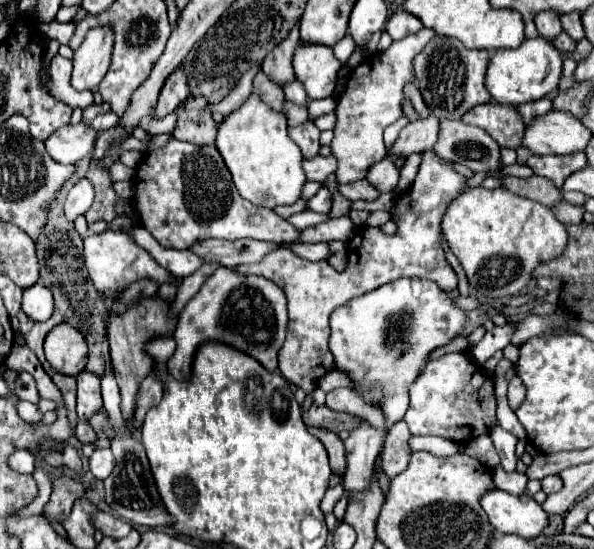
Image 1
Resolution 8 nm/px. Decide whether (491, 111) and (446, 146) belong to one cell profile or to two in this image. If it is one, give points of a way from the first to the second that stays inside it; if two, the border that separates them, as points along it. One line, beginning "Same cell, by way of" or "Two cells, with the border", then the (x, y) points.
Two cells, with the border (461, 120), (462, 122), (465, 122), (467, 125), (477, 126), (479, 129), (485, 130), (501, 147)

